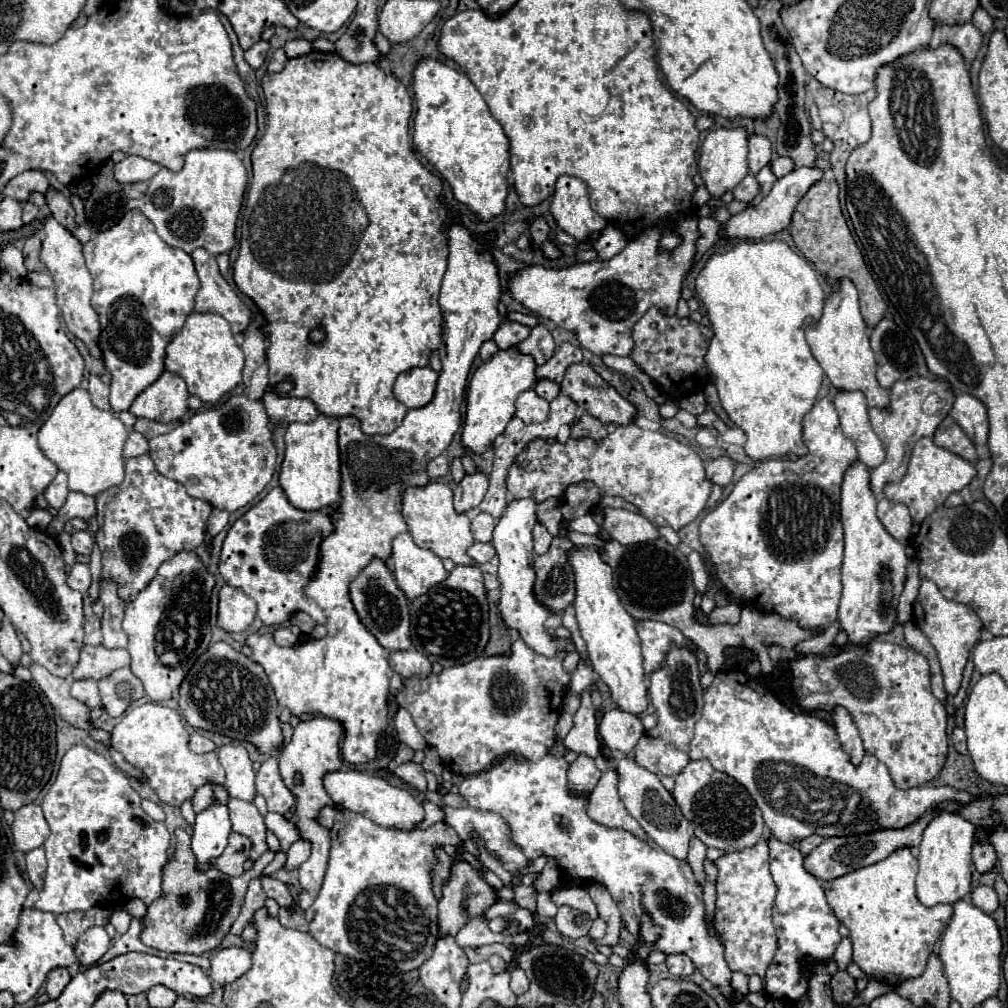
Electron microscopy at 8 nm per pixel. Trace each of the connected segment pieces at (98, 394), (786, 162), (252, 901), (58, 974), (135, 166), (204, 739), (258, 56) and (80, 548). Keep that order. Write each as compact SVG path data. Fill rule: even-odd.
M90 374L88 378L88 392L92 396L92 402L94 406L98 406L100 410L110 410L110 404L108 404L108 394L110 394L110 386L106 386L96 374Z
M778 158L772 162L772 172L776 178L786 176L788 172L792 172L792 168L794 168L794 162L790 158Z
M254 878L250 884L248 884L248 892L246 892L246 900L244 900L244 906L242 906L242 912L238 916L238 920L232 924L232 934L242 934L246 922L254 916L256 910L260 910L264 906L264 900L266 900L266 894L262 890L262 884L258 878Z
M54 968L50 974L48 974L48 980L46 980L46 994L50 1000L58 998L62 994L62 990L68 986L70 982L70 974L66 968Z
M126 156L122 162L114 166L114 178L120 184L130 184L130 182L148 182L162 166L156 162L150 162L140 156Z
M192 732L192 736L190 736L190 750L196 752L196 754L206 754L206 752L216 750L216 744L206 734Z
M260 40L260 42L254 44L250 50L246 50L244 56L246 56L246 62L250 64L250 68L252 68L252 70L258 70L258 68L262 66L266 54L268 54L268 42Z
M86 530L74 532L72 534L72 546L74 546L76 554L90 554L92 548L94 548L94 540L92 540L92 536Z

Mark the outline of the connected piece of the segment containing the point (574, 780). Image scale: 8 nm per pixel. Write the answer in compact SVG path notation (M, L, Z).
M578 756L576 762L568 768L568 788L572 796L588 796L592 788L598 784L602 772L596 768L594 760L590 756Z

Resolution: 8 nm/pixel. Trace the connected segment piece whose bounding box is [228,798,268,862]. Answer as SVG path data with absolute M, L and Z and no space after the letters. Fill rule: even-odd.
M236 798L228 800L228 812L230 812L230 820L232 820L232 830L240 832L252 840L250 860L256 862L268 850L266 840L264 840L266 838L264 818L260 816L260 812L256 810L256 806L252 802L236 800Z

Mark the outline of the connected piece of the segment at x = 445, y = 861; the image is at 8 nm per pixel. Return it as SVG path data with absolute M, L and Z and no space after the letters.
M436 850L436 856L438 856L438 864L436 864L434 870L432 870L432 880L434 880L434 894L436 894L436 898L440 900L442 888L444 888L444 884L448 882L448 876L450 876L452 860L450 860L448 854L442 852L442 850Z

